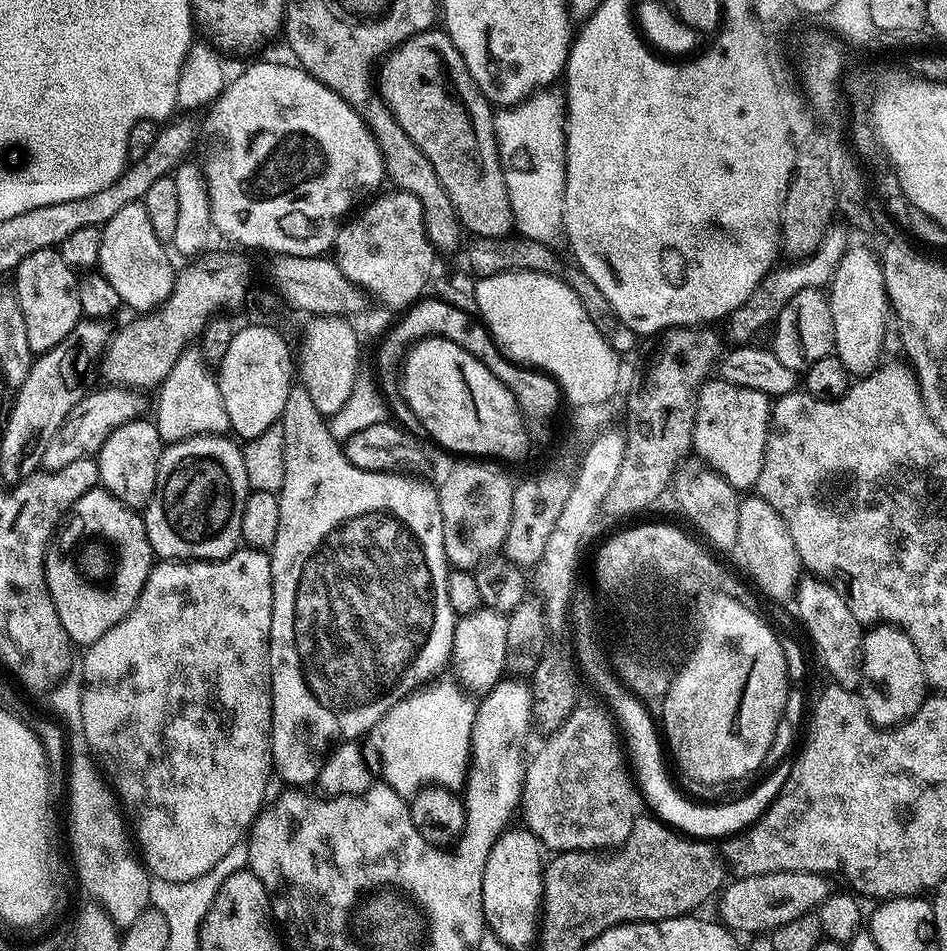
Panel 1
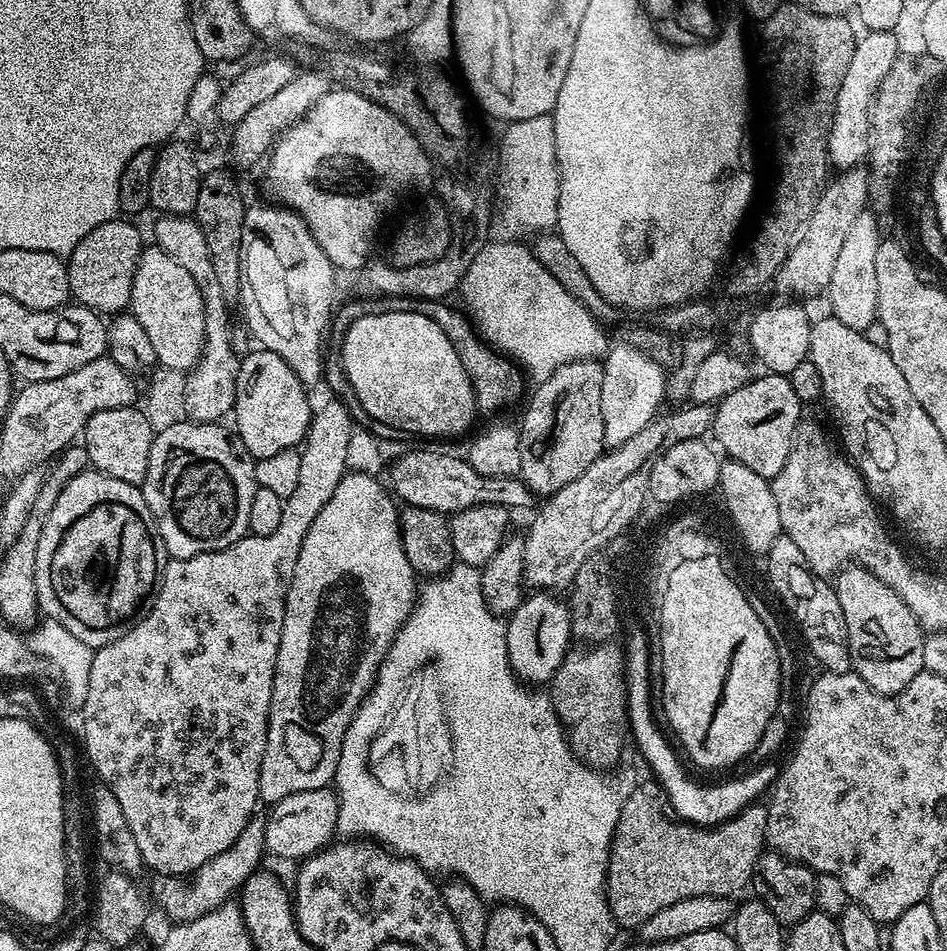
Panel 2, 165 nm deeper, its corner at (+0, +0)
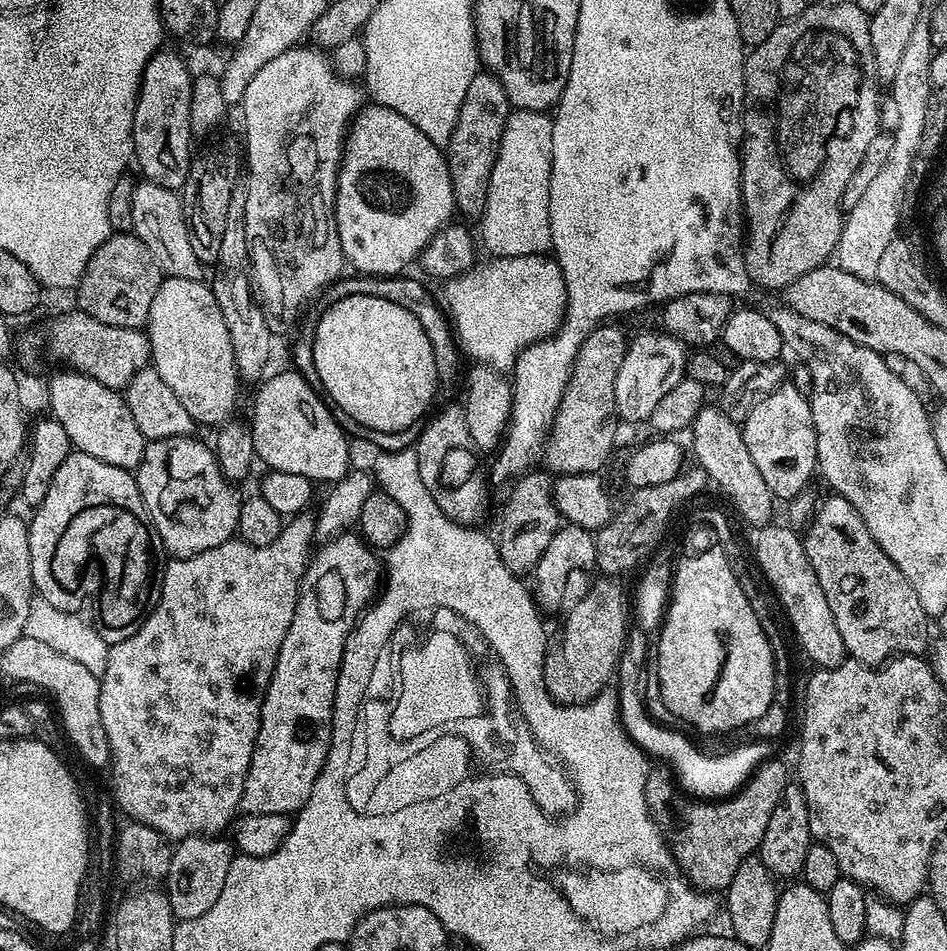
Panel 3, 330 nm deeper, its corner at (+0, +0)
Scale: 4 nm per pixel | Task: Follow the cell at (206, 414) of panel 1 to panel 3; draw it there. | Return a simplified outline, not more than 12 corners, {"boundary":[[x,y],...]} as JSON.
{"boundary":[[144,178],[132,232],[165,277],[201,279],[183,199]]}

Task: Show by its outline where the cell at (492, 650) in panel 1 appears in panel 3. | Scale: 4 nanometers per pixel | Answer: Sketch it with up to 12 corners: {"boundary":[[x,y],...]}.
{"boundary":[[530,470],[504,504],[498,543],[531,573],[562,526],[553,477]]}

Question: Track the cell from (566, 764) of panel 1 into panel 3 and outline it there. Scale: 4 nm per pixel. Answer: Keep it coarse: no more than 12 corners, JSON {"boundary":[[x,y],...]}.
{"boundary":[[615,578],[563,613],[546,690],[588,704],[618,672],[630,604]]}

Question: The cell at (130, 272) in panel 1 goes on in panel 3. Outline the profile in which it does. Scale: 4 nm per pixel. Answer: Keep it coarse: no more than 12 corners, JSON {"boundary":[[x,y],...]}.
{"boundary":[[161,279],[151,367],[199,425],[237,414],[242,379],[203,279]]}

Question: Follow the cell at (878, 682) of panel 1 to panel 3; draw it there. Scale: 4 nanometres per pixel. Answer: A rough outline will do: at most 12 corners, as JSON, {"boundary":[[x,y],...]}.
{"boundary":[[846,498],[802,536],[845,653],[924,656],[930,618]]}

